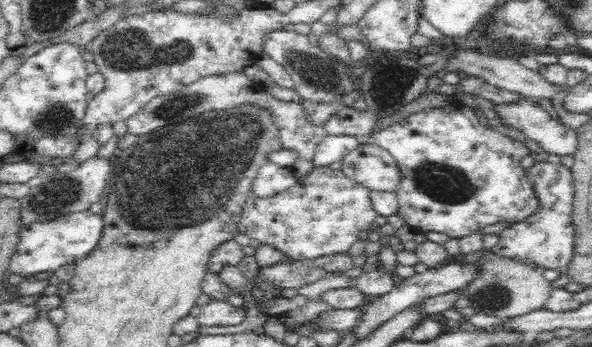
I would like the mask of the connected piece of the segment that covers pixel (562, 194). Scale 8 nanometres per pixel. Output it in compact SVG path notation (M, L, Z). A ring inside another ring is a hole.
M547 161L535 162L533 166L531 166L531 168L526 170L526 176L527 176L527 179L531 182L531 185L533 186L533 191L535 192L535 195L537 196L537 201L539 201L539 210L537 210L535 214L531 214L531 216L527 216L527 219L521 220L521 222L515 222L512 224L512 226L509 226L506 230L503 230L499 234L501 239L499 240L496 246L493 246L491 250L492 255L507 257L508 259L525 262L525 264L533 263L533 266L536 266L537 268L558 270L558 271L561 271L562 274L565 274L569 261L571 260L571 257L573 254L574 237L576 236L574 222L572 221L572 213L574 212L574 181L573 181L573 176L572 176L572 170L564 168L561 163L550 164Z

